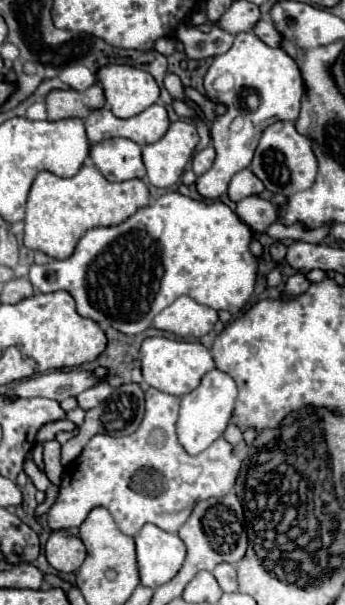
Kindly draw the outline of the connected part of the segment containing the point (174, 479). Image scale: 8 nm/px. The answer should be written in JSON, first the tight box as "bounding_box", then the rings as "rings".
{"bounding_box":[47,388,241,538],"rings":[[[147,388],[145,400],[145,418],[137,432],[121,438],[95,434],[79,458],[65,468],[59,496],[47,512],[47,526],[51,530],[79,528],[93,508],[103,506],[111,512],[119,530],[131,538],[147,522],[165,532],[177,532],[199,500],[225,496],[233,490],[241,468],[235,446],[225,438],[217,438],[203,454],[187,454],[175,434],[181,398]]]}

